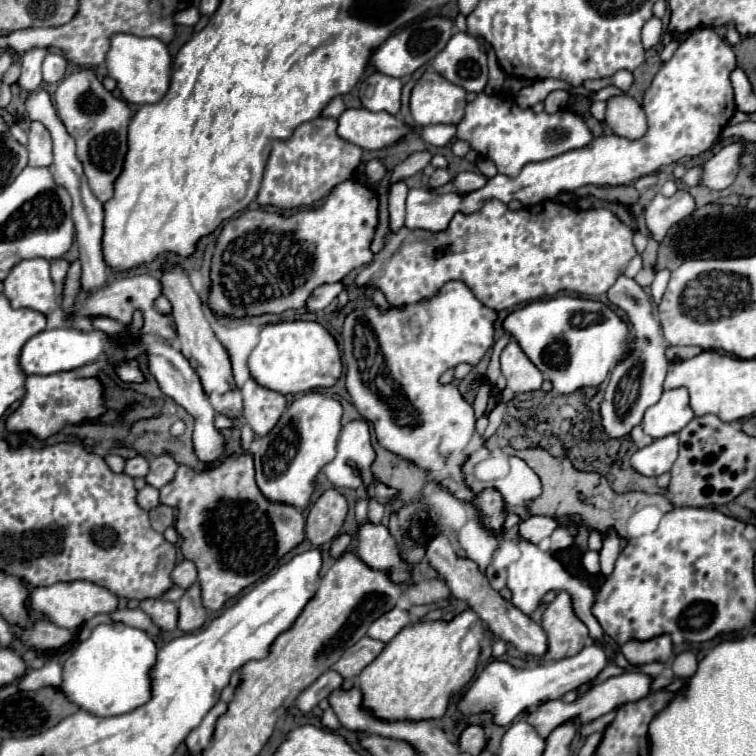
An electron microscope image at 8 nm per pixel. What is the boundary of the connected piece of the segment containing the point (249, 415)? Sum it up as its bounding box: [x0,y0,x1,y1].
[241,378,285,438]

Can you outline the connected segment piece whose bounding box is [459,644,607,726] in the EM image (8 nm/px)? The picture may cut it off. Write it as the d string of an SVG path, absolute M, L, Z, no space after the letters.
M599 644L583 648L577 656L555 660L549 664L541 662L533 668L521 668L521 670L515 670L507 662L493 660L491 664L487 664L487 668L481 672L481 676L469 686L465 698L459 704L459 710L463 714L479 714L479 712L485 712L487 704L491 704L493 706L491 708L493 722L499 726L507 726L523 710L533 710L533 708L545 704L547 700L557 700L563 694L577 690L581 684L591 682L595 676L601 674L601 670L605 666L607 666L607 654L603 652L603 648Z

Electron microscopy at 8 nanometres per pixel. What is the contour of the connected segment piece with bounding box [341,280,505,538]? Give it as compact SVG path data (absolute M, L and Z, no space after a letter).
M451 280L439 288L439 292L431 298L425 298L417 304L407 304L403 308L393 310L381 310L381 308L365 308L365 310L353 310L345 316L343 322L343 356L347 362L347 392L351 396L353 406L357 412L377 426L377 442L415 462L421 468L427 468L431 478L443 484L445 490L449 490L457 498L473 500L477 508L481 508L481 520L485 526L491 526L497 536L501 538L501 524L505 518L503 512L503 500L497 490L485 490L479 498L473 498L473 494L465 488L463 476L461 476L461 464L465 462L465 446L471 440L471 434L475 432L475 412L473 406L461 396L459 388L455 384L441 384L439 378L445 370L453 368L455 364L470 362L477 365L485 350L493 344L493 322L497 316L493 316L493 310L481 304L473 292L459 280Z

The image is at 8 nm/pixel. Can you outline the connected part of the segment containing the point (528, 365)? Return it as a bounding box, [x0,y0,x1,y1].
[501,340,543,394]

